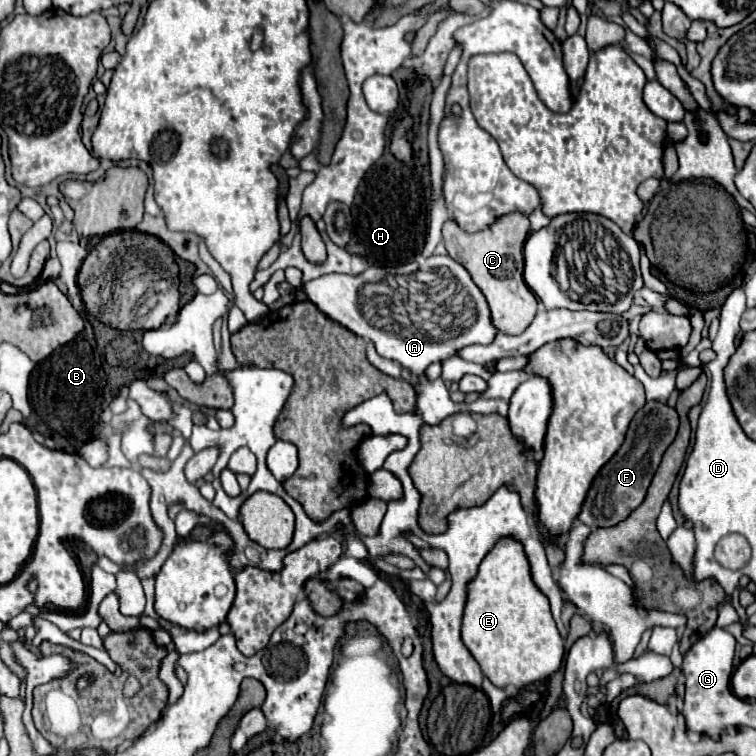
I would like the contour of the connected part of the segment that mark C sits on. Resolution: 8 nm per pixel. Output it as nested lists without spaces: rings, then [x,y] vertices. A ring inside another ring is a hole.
[[[503,214],[487,230],[467,234],[455,220],[447,220],[443,226],[443,244],[453,260],[463,264],[473,282],[481,288],[491,308],[493,324],[503,334],[521,334],[537,312],[537,298],[523,280],[523,242],[529,234],[527,214]]]

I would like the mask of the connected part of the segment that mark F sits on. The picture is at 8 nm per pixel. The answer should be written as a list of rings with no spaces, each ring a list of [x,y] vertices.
[[[649,400],[633,418],[625,442],[613,454],[613,458],[595,476],[587,498],[581,506],[579,520],[591,528],[607,528],[625,520],[645,498],[647,486],[661,462],[663,452],[673,442],[679,428],[679,416],[669,404]]]

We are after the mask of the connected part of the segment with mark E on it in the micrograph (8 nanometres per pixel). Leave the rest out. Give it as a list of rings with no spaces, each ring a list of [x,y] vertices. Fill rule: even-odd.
[[[501,538],[479,564],[477,576],[467,584],[461,640],[481,666],[483,674],[499,688],[505,688],[507,684],[523,688],[537,680],[545,680],[559,670],[565,652],[563,638],[557,632],[547,596],[535,586],[535,582],[531,582],[531,566],[527,562],[527,554],[523,554],[523,546],[519,546],[515,538]]]

